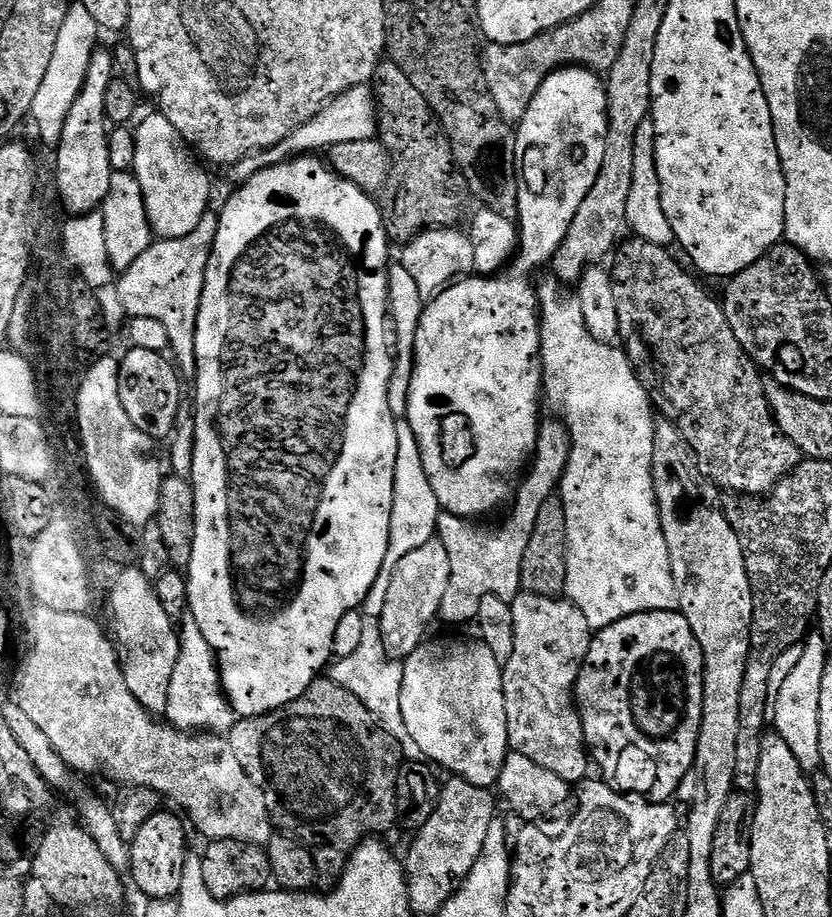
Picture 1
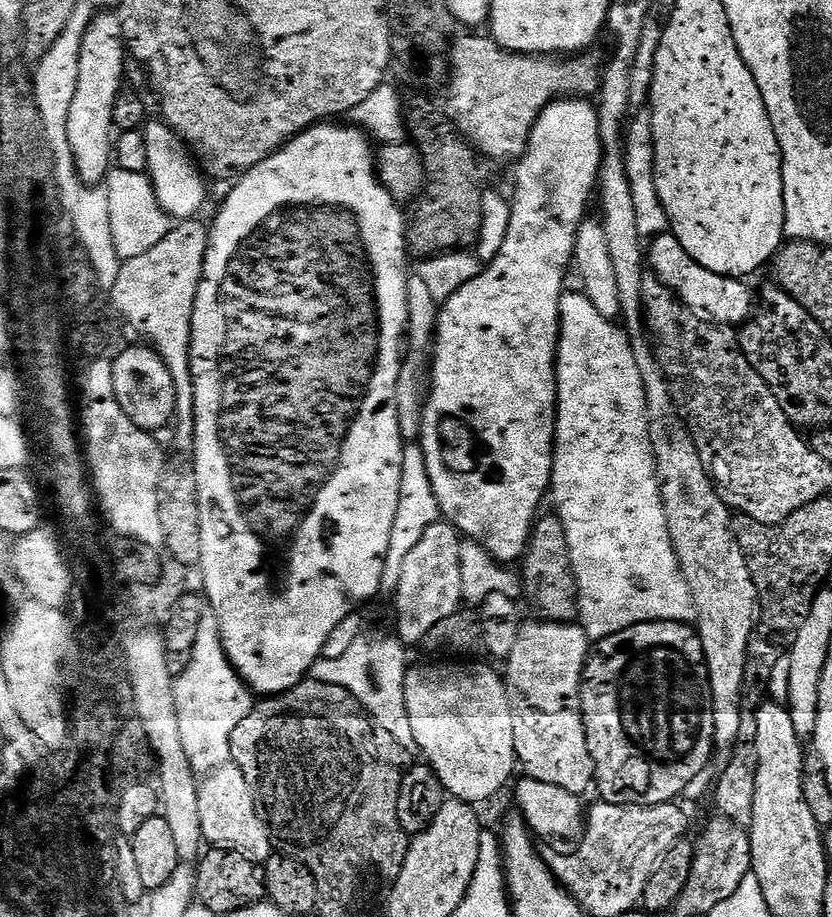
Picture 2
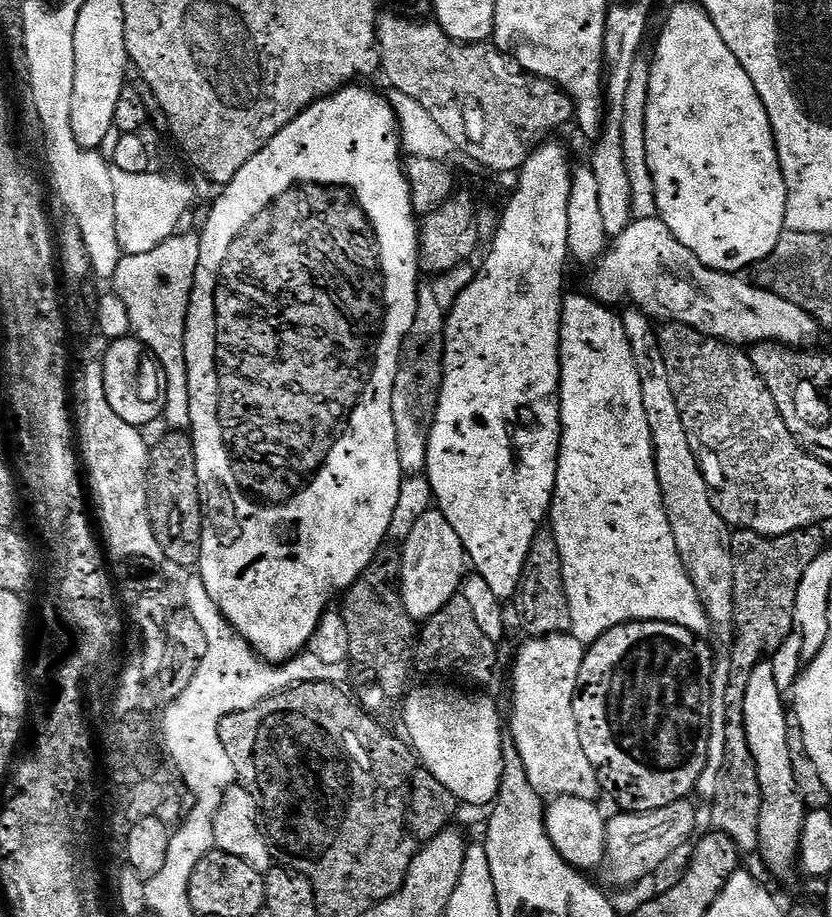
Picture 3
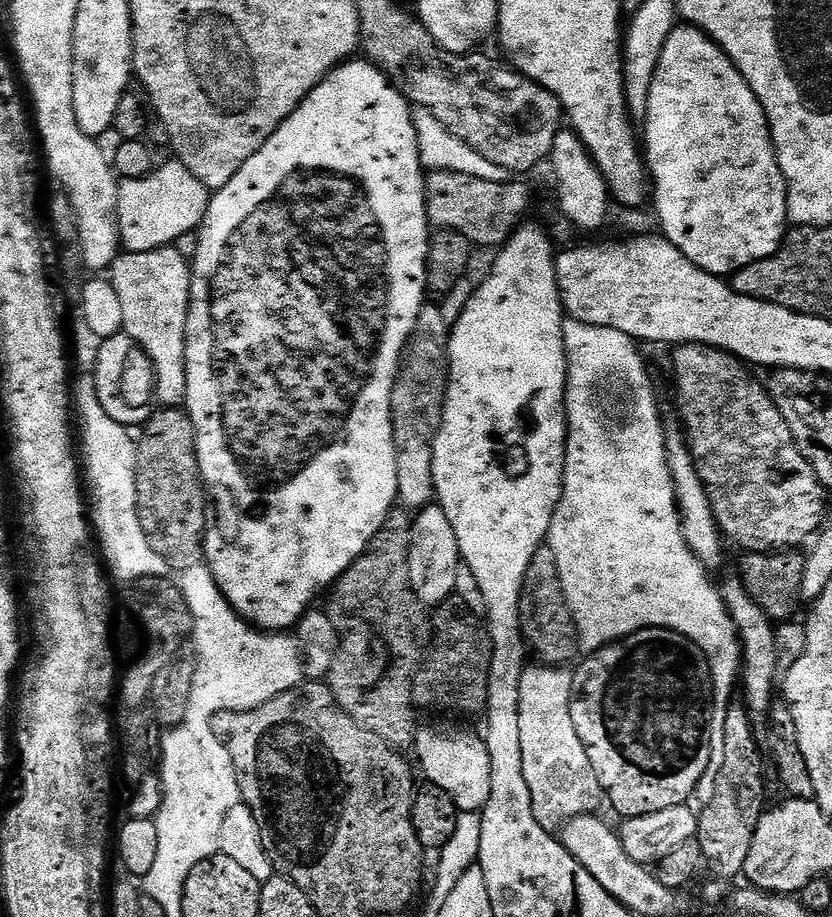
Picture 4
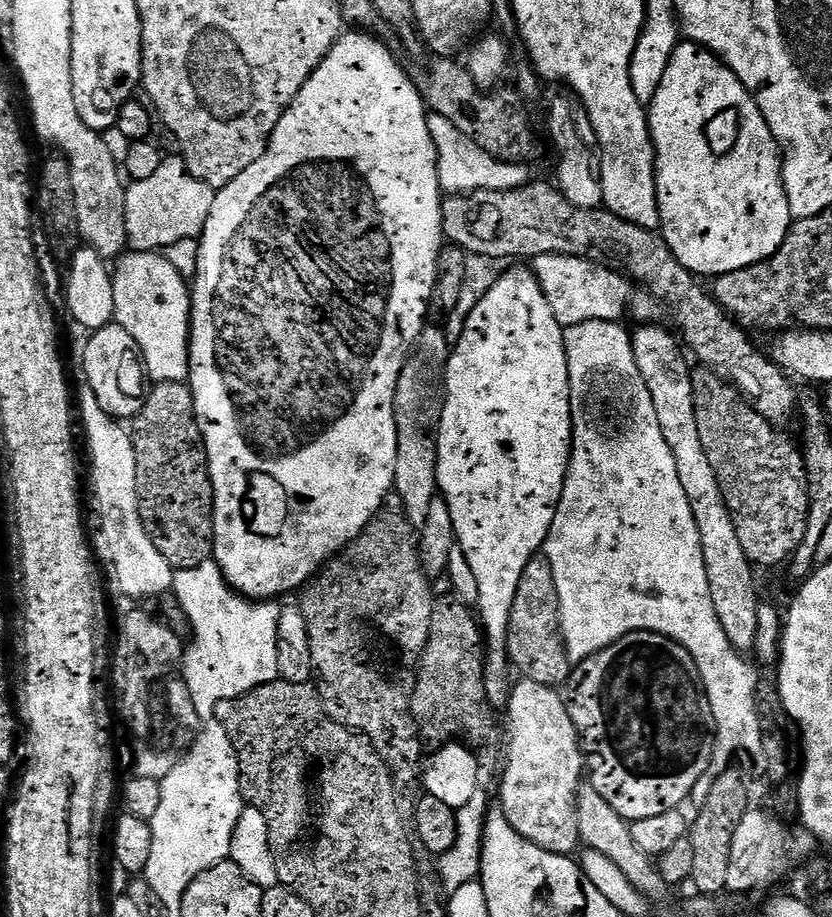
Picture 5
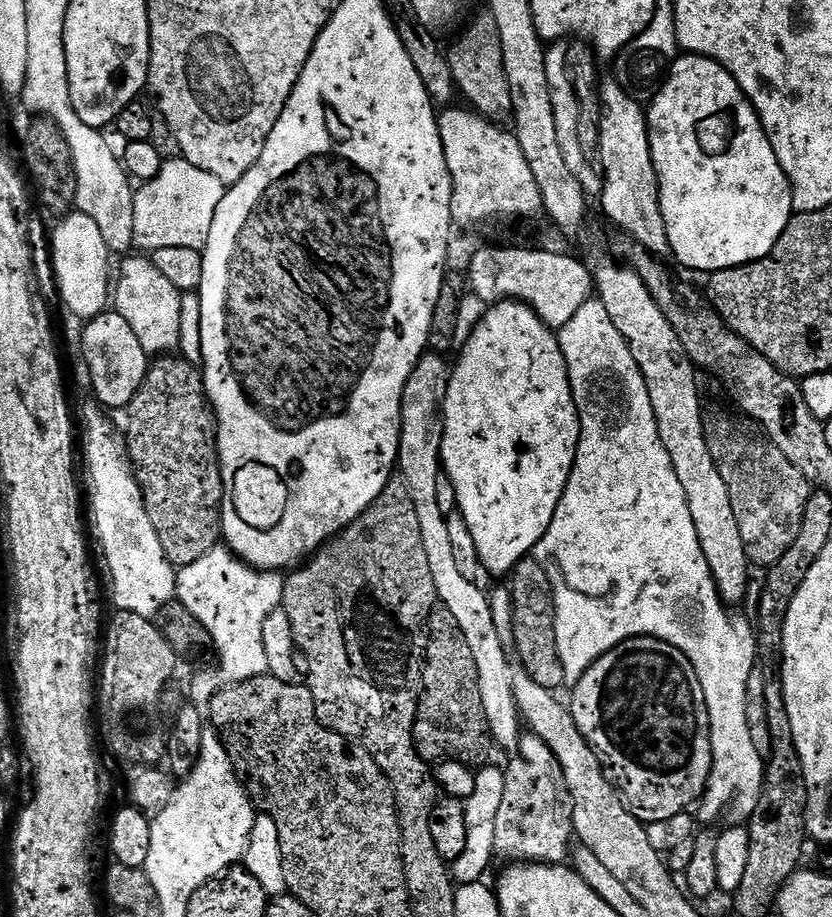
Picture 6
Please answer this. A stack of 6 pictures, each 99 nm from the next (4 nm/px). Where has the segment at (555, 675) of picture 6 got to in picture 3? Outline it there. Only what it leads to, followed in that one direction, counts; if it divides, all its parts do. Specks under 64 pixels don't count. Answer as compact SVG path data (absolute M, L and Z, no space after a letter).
M542 530L534 538L530 546L530 554L526 554L526 566L520 579L520 620L528 631L529 637L558 636L572 631L570 618L570 602L566 598L566 586L562 574L562 558L558 554L558 542L551 531Z

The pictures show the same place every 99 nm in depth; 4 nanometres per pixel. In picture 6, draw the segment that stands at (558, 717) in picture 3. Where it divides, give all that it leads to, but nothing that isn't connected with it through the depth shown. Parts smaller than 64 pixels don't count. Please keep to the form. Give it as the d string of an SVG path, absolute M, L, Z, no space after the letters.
M531 734L521 735L520 747L518 755L524 760L516 760L504 772L504 793L502 794L502 806L497 816L497 825L494 829L494 848L497 857L505 856L508 862L535 862L538 864L564 864L569 859L570 847L568 843L573 843L574 833L572 830L572 795L566 786L566 778L564 777L562 766L558 762L558 758L554 756L550 750L550 746L546 742L542 742L540 736Z

